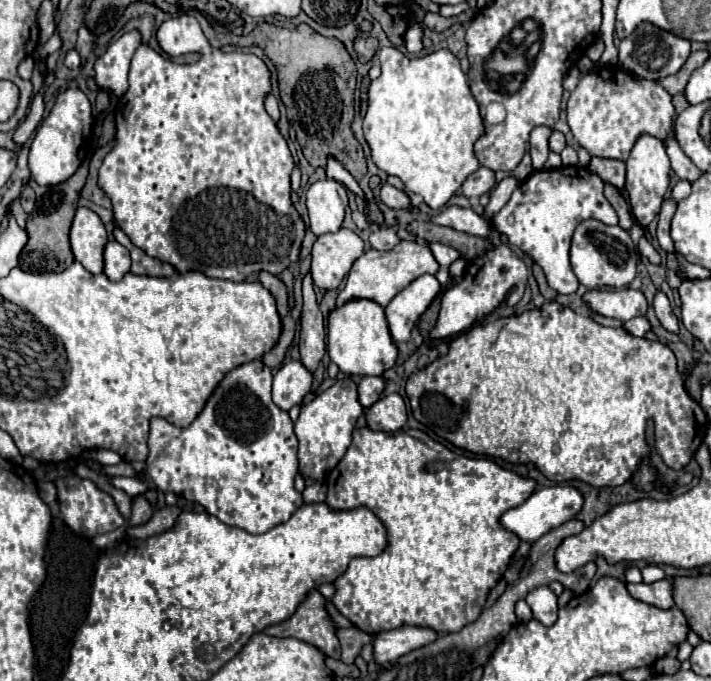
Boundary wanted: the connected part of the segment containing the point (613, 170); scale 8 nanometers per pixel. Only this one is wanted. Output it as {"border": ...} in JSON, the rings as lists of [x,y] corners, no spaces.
{"border":[[[592,157],[592,163],[588,167],[594,171],[602,181],[610,181],[612,185],[618,185],[618,189],[624,189],[624,175],[626,175],[626,165],[622,161],[614,159],[600,159]]]}

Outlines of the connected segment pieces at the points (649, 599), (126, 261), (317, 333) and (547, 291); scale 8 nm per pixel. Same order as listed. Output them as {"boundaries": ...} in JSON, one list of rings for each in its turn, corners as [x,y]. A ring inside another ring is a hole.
{"boundaries":[[[[668,579],[656,581],[652,585],[646,585],[646,583],[640,583],[640,585],[628,583],[626,589],[628,589],[628,593],[634,599],[640,599],[644,603],[656,605],[660,609],[672,609],[674,607],[674,589],[672,589],[672,583]]],[[[110,241],[104,251],[104,273],[110,281],[120,281],[130,271],[130,253],[118,241]]],[[[306,275],[302,283],[304,305],[300,313],[300,361],[314,371],[326,353],[326,333],[324,333],[324,317],[318,309],[312,277]]],[[[532,265],[532,273],[534,273],[536,281],[538,281],[538,287],[540,287],[540,293],[544,295],[544,299],[552,301],[552,299],[554,299],[558,293],[556,293],[554,289],[550,289],[550,287],[548,287],[548,283],[546,283],[546,277],[544,277],[544,273],[542,273],[542,269],[540,269],[538,265]]]]}

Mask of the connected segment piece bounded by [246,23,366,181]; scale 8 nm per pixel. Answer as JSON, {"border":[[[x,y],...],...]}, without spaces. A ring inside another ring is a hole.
{"border":[[[264,23],[246,39],[248,45],[262,47],[276,65],[280,97],[308,163],[312,167],[324,167],[326,157],[334,155],[354,179],[360,181],[366,175],[366,157],[350,129],[354,119],[356,65],[342,41],[336,37],[324,37],[306,23],[300,23],[294,29]]]}

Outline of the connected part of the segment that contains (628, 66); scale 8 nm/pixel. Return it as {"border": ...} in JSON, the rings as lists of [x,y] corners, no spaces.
{"border":[[[638,25],[638,29],[620,41],[618,45],[618,65],[642,79],[654,81],[664,79],[668,75],[674,75],[682,69],[690,55],[690,41],[680,39],[668,31],[654,29],[654,25]]]}

